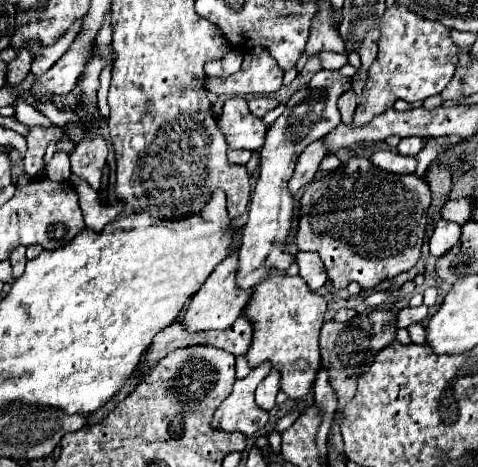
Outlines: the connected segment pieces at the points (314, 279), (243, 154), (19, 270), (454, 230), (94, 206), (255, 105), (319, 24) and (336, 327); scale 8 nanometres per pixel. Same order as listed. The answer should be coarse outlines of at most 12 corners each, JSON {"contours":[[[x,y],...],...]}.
{"contours":[[[297,253],[299,275],[311,291],[327,283],[327,273],[317,253]],[[227,151],[231,165],[247,165],[251,151]],[[25,247],[15,249],[9,261],[15,279],[25,269]],[[441,219],[429,239],[431,255],[445,255],[461,237],[461,225]],[[69,179],[79,193],[79,207],[89,229],[101,231],[121,211],[124,203],[101,205],[93,189]],[[255,97],[249,109],[255,117],[267,115],[279,105],[275,97]],[[317,1],[319,13],[307,41],[307,55],[345,51],[331,23],[331,1]],[[395,309],[323,323],[319,347],[339,395],[331,443],[355,381],[395,341]]]}

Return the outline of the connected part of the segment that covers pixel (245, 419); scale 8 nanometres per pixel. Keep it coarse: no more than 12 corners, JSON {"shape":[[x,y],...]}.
{"shape":[[269,363],[237,379],[217,407],[211,425],[227,433],[253,435],[269,413],[255,403],[255,389]]}

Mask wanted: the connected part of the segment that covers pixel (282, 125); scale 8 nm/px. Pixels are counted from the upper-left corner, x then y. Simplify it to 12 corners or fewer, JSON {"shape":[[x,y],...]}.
{"shape":[[319,71],[269,127],[237,263],[237,287],[295,257],[289,177],[341,123],[351,89]]}

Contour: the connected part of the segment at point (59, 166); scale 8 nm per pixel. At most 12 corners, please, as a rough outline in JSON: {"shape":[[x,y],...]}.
{"shape":[[57,151],[45,167],[51,181],[71,177],[69,153]]}

